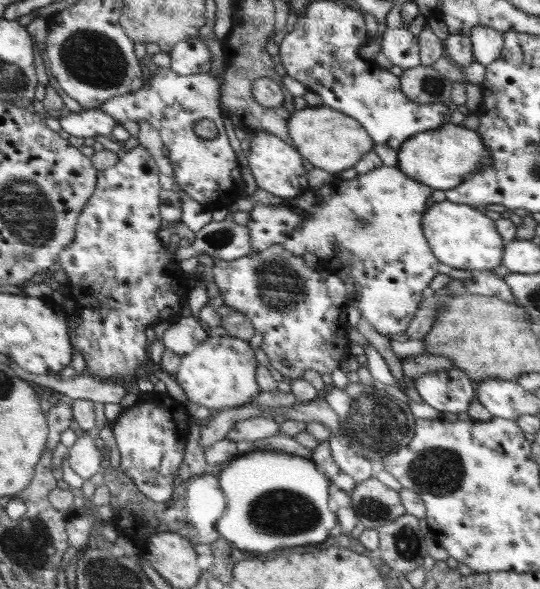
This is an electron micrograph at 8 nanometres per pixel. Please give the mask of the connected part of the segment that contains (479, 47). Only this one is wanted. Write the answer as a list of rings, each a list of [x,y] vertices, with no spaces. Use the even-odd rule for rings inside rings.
[[[478,26],[469,37],[473,41],[473,60],[487,67],[500,58],[504,33],[488,26]]]

